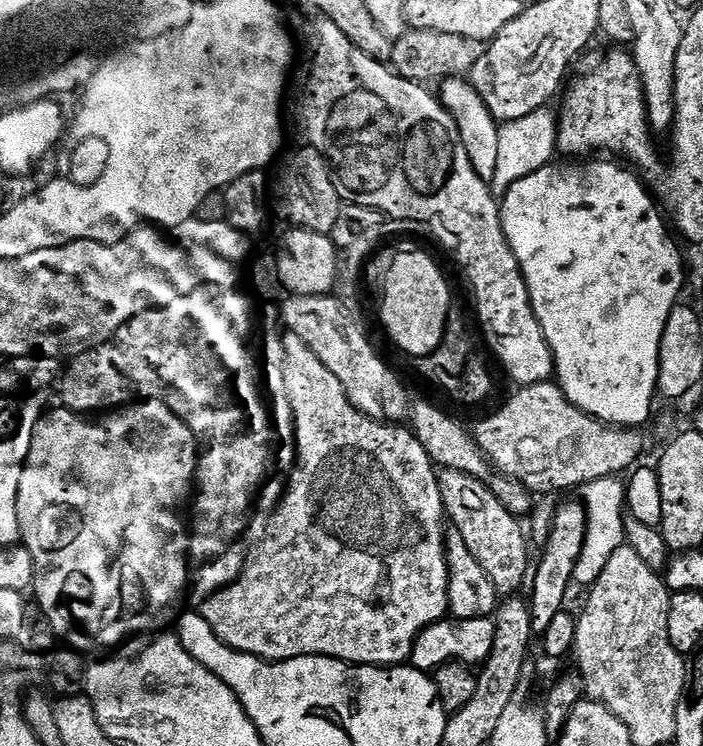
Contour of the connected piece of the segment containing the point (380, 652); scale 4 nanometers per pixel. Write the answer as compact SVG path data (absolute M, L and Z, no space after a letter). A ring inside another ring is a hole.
M215 286L195 288L184 296L152 306L156 308L149 307L133 320L127 320L103 344L85 348L71 357L69 364L72 365L63 369L58 384L59 403L71 412L96 414L139 400L161 400L192 431L192 439L198 445L198 455L194 499L191 501L190 539L186 544L191 568L191 607L199 616L206 618L206 622L210 622L214 634L218 634L227 648L274 664L323 658L365 668L407 665L412 658L416 637L432 624L441 623L450 612L450 569L444 532L446 513L437 465L432 463L415 432L392 422L371 420L369 416L361 414L348 400L338 378L334 378L334 374L330 374L330 370L318 362L314 353L303 346L288 349L280 337L281 329L263 324L251 298L240 291Z

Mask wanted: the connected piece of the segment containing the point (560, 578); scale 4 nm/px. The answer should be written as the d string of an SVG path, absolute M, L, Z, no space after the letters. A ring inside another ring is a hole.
M581 501L568 502L557 512L550 530L546 554L532 578L534 592L530 595L530 607L532 631L535 635L545 635L552 620L565 609L564 602L574 582L574 573L584 550L587 530L588 513Z

